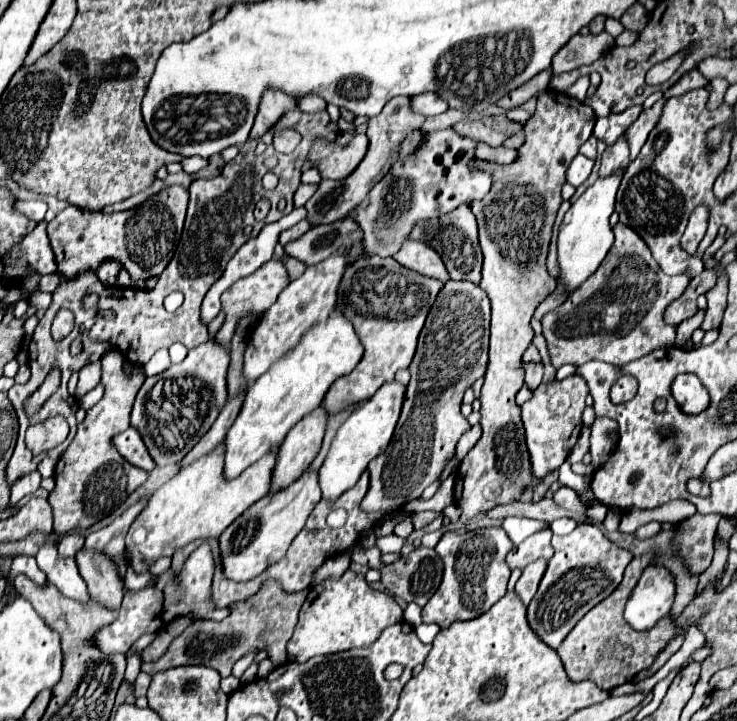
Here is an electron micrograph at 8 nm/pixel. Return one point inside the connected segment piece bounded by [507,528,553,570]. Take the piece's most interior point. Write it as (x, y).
(537, 546)

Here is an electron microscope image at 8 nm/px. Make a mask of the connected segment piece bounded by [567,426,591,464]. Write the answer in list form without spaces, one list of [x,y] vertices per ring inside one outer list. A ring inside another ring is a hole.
[[[583,426],[581,434],[575,446],[572,448],[567,460],[570,464],[581,462],[590,447],[590,427]]]

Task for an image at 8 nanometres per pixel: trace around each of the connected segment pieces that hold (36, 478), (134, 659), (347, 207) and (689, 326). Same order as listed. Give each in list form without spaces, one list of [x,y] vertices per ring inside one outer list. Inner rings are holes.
[[[29,472],[29,474],[23,474],[19,480],[13,482],[11,486],[11,506],[15,506],[23,496],[27,494],[33,494],[41,484],[41,474],[39,472]]]
[[[135,652],[127,657],[127,665],[124,675],[124,680],[129,684],[134,685],[135,680],[140,673],[142,664],[140,652]]]
[[[411,96],[389,100],[381,114],[369,118],[369,128],[367,128],[369,150],[367,150],[367,156],[363,158],[363,164],[359,164],[359,168],[351,176],[347,176],[347,180],[321,180],[317,192],[305,204],[307,222],[311,224],[311,228],[315,228],[319,224],[333,224],[333,222],[347,218],[367,198],[367,192],[389,172],[391,162],[397,154],[397,148],[401,146],[405,136],[409,132],[423,128],[423,122],[425,122],[425,118],[421,114],[413,112],[413,108],[411,108]]]
[[[698,310],[694,316],[684,320],[677,330],[675,346],[682,347],[683,343],[689,339],[693,332],[700,327],[705,316],[705,310]]]

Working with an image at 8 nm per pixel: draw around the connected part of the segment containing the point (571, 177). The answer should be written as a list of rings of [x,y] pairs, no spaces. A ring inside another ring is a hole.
[[[579,154],[579,156],[571,162],[571,166],[569,166],[569,170],[567,170],[567,182],[577,188],[577,186],[581,186],[581,184],[589,178],[591,170],[593,170],[593,160],[589,160],[589,158],[585,158],[585,156]]]

